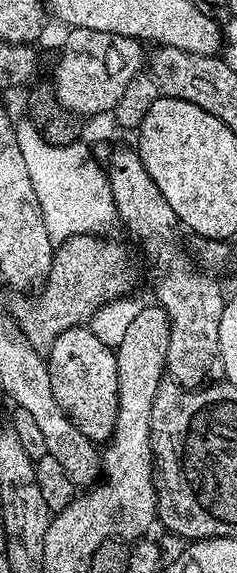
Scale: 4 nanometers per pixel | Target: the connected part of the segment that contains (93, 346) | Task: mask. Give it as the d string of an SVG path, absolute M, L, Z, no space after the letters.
M79 326L64 330L56 342L45 353L46 369L52 382L52 394L64 410L64 414L70 421L77 426L80 434L84 434L90 440L95 442L104 442L109 439L113 432L115 414L118 409L118 375L116 374L116 352L115 349L109 348L96 334L92 334L89 327Z

